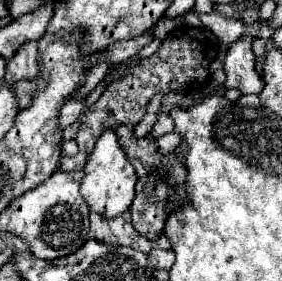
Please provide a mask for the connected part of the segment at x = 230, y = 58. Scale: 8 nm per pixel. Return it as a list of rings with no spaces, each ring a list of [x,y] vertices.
[[[241,36],[235,40],[229,50],[223,64],[223,70],[227,74],[225,86],[237,88],[243,94],[259,94],[265,86],[265,82],[255,72],[255,56],[253,56],[253,42],[255,36]]]

